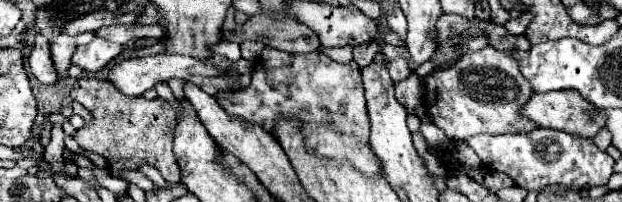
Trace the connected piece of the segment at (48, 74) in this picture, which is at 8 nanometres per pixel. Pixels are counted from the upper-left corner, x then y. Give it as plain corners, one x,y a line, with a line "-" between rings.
37,36
35,48
29,56
29,64
31,64
31,72
39,82
43,84
57,82
57,70
53,70
53,60
49,58
49,44
45,42
45,38

